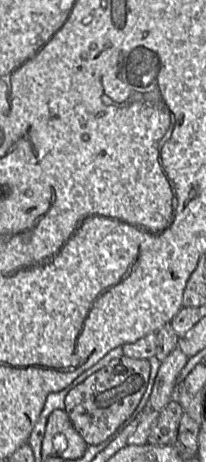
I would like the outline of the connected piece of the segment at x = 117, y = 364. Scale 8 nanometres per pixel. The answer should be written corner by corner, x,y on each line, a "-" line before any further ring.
122,356
112,360
108,365
93,373
82,383
71,389
65,397
65,411
76,431
88,445
97,445
116,432
121,433
131,422
131,416
138,407
148,387
151,365
148,359

